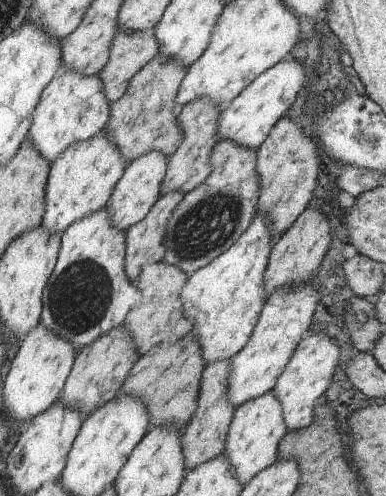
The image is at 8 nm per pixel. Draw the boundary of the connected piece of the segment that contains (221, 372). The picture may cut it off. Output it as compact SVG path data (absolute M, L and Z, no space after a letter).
M232 359L212 362L206 366L205 374L201 379L199 406L183 435L187 473L203 463L217 458L226 449L231 423L237 413L237 407L229 398L229 379L232 369Z

